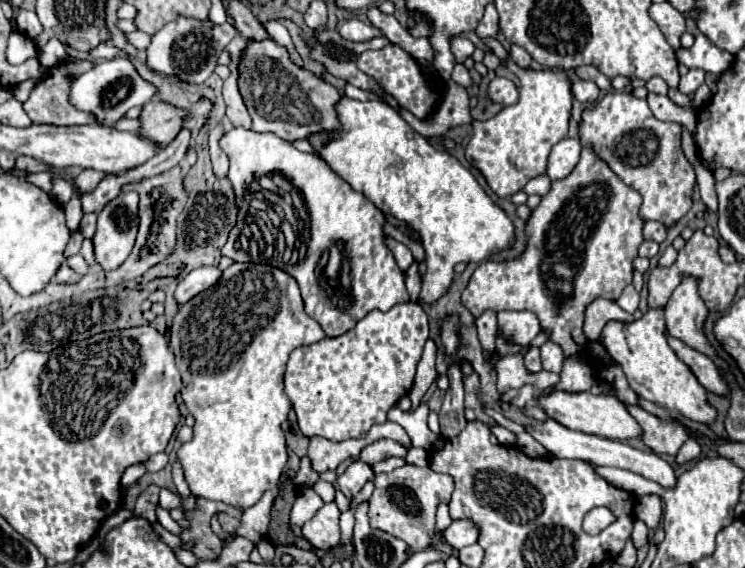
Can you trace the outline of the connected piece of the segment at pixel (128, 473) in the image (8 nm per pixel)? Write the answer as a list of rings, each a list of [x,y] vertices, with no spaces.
[[[134,464],[134,466],[128,466],[126,470],[124,470],[124,474],[122,474],[122,480],[120,480],[120,484],[126,488],[126,486],[130,486],[130,484],[134,484],[140,476],[144,476],[144,472],[146,472],[146,468],[142,466],[142,464]]]

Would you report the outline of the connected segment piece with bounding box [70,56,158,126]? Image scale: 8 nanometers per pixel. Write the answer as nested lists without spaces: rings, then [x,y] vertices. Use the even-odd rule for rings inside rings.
[[[122,56],[122,58],[114,58],[114,60],[104,60],[104,62],[96,64],[88,74],[82,74],[80,78],[72,80],[70,102],[72,102],[78,110],[92,110],[92,114],[96,114],[96,118],[104,118],[104,122],[100,122],[100,124],[112,126],[112,124],[116,124],[132,106],[144,106],[144,104],[148,104],[148,102],[154,98],[156,92],[158,92],[156,86],[150,84],[150,82],[146,82],[146,80],[136,72],[134,64],[132,64],[126,56]]]

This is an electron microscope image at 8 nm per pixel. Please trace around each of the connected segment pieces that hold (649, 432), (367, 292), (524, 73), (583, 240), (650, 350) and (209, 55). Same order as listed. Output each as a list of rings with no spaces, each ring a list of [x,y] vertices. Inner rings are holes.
[[[632,406],[632,408],[634,408],[636,422],[640,422],[640,426],[644,430],[644,438],[642,438],[644,444],[656,454],[676,456],[680,446],[688,440],[686,430],[678,422],[662,420],[654,414],[648,414],[640,406]]]
[[[232,128],[222,140],[220,140],[222,150],[230,158],[230,172],[228,178],[236,190],[236,204],[240,208],[238,212],[238,222],[232,228],[232,234],[228,236],[228,242],[222,250],[224,256],[232,258],[234,262],[258,262],[258,264],[268,264],[274,268],[280,268],[288,272],[300,286],[302,300],[304,300],[304,310],[322,326],[324,334],[328,338],[338,338],[352,330],[358,320],[362,320],[370,310],[374,308],[392,308],[400,302],[408,302],[408,292],[404,286],[404,274],[396,266],[396,260],[392,252],[384,244],[384,216],[382,212],[360,192],[352,190],[352,186],[342,180],[336,172],[330,170],[330,166],[320,160],[314,154],[304,154],[296,150],[290,142],[284,142],[276,134],[258,134],[246,128]],[[266,174],[284,174],[292,180],[292,184],[300,190],[302,200],[308,208],[308,224],[306,226],[296,226],[294,230],[294,242],[288,242],[284,232],[276,228],[274,224],[266,224],[266,232],[254,222],[248,214],[248,200],[246,200],[246,190],[250,188],[252,180],[266,176]]]
[[[516,70],[516,76],[520,78],[518,104],[502,108],[496,116],[492,116],[492,120],[474,120],[470,116],[466,90],[452,80],[446,84],[446,94],[436,114],[438,118],[444,114],[442,118],[446,118],[446,122],[466,122],[472,126],[474,134],[466,146],[466,160],[484,174],[488,186],[500,198],[510,198],[522,190],[528,180],[546,172],[552,146],[568,134],[574,100],[572,80],[562,70]]]
[[[582,146],[582,156],[572,174],[552,184],[552,190],[542,198],[540,206],[532,210],[528,220],[528,248],[522,256],[508,262],[482,262],[472,274],[466,290],[462,292],[462,304],[478,318],[486,310],[530,310],[538,316],[542,332],[562,346],[564,354],[582,356],[588,348],[588,338],[582,330],[584,312],[596,298],[618,300],[622,290],[632,284],[632,260],[638,256],[638,246],[642,244],[644,220],[638,216],[642,196],[614,178],[616,174],[608,170],[602,158],[598,158],[592,146]]]
[[[648,310],[640,320],[634,320],[632,324],[608,322],[600,336],[600,342],[604,344],[612,360],[616,360],[622,366],[628,384],[640,398],[654,402],[666,410],[676,410],[688,420],[710,426],[718,418],[718,412],[714,406],[708,404],[708,394],[704,386],[700,386],[690,368],[668,346],[664,330],[664,310]]]
[[[178,16],[154,34],[152,44],[148,46],[148,68],[164,74],[174,74],[190,84],[202,84],[214,72],[220,52],[236,34],[238,30],[228,22],[216,26],[210,20]]]

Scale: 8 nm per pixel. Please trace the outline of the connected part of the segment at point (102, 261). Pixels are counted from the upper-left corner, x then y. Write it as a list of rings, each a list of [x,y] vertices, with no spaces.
[[[120,194],[98,214],[98,230],[92,238],[96,262],[104,270],[116,270],[132,252],[138,232],[138,194]]]

